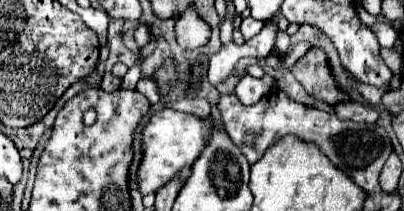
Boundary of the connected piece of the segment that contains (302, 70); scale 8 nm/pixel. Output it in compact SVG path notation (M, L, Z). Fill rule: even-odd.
M312 47L292 65L292 73L302 83L302 87L316 99L322 99L330 105L350 101L350 97L338 87L328 65L328 55L322 49Z

